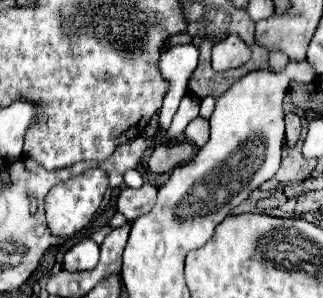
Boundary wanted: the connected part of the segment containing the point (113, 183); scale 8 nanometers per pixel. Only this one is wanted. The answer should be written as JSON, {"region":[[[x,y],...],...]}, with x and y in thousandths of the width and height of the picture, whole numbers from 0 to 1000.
{"region":[[[427,456],[415,470],[396,470],[390,483],[378,483],[365,497],[365,510],[353,510],[353,523],[341,523],[341,631],[334,631],[334,651],[347,631],[378,617],[378,591],[390,570],[427,557],[446,503],[464,497],[471,483],[477,483],[477,470]]]}

